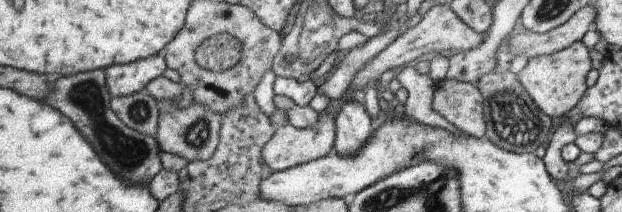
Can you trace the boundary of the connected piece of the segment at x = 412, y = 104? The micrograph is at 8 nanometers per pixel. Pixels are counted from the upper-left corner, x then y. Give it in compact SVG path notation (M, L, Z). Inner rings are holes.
M405 66L395 78L406 89L407 98L404 101L404 115L413 118L416 122L432 127L446 129L455 135L465 135L459 129L446 123L438 113L432 111L430 101L434 93L435 83L428 77L418 73L414 66Z

